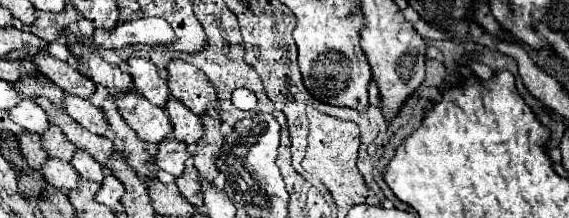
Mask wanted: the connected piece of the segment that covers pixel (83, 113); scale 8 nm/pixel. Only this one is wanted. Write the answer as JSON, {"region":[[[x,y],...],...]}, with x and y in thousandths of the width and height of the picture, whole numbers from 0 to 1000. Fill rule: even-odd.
{"region":[[[116,431],[109,486],[112,486],[112,505],[120,514],[120,532],[127,550],[134,550],[137,569],[144,569],[162,615],[179,615],[179,624],[186,615],[183,523],[179,523],[176,495],[162,486],[158,459],[148,459],[148,450],[134,450],[134,440]]]}

